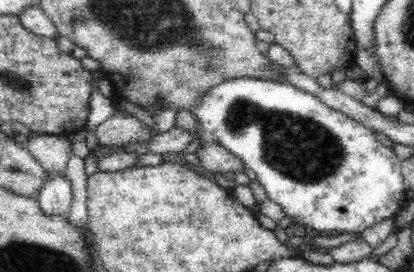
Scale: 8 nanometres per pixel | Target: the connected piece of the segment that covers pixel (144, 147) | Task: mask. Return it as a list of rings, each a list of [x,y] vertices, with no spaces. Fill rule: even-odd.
[[[173,127],[164,133],[157,132],[147,142],[133,142],[133,144],[119,144],[119,146],[101,146],[95,149],[93,156],[96,164],[107,155],[113,153],[131,153],[137,160],[145,155],[158,154],[161,156],[169,156],[169,154],[177,154],[184,152],[185,147],[193,140],[193,133],[187,133],[183,129]]]

